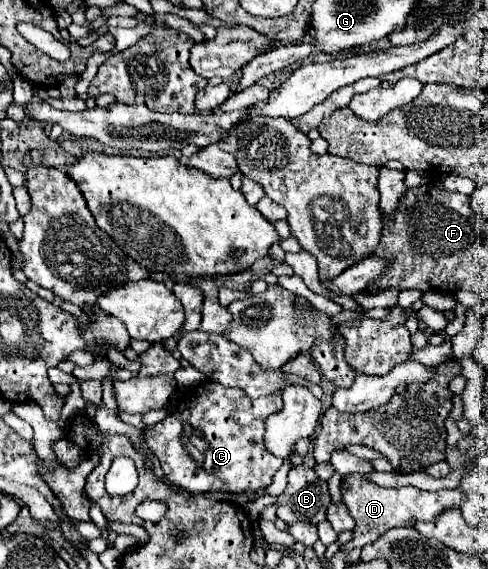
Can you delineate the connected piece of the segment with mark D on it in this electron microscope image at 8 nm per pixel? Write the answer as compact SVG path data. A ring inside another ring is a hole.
M350 474L342 478L342 502L350 510L350 516L354 516L356 528L354 538L342 546L344 552L350 552L354 546L362 548L370 544L372 540L378 540L386 530L396 526L414 526L416 522L430 522L440 512L444 512L450 506L460 506L464 500L464 494L460 488L454 490L440 490L440 492L424 492L414 486L402 486L402 488L382 488L370 480L366 480L360 474Z

